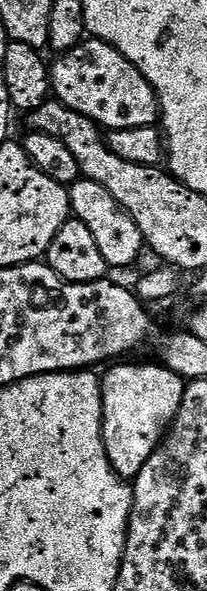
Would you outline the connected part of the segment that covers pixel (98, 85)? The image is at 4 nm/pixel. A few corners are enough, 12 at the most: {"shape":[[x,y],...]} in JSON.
{"shape":[[90,37],[52,63],[56,101],[106,131],[156,127],[153,85]]}

